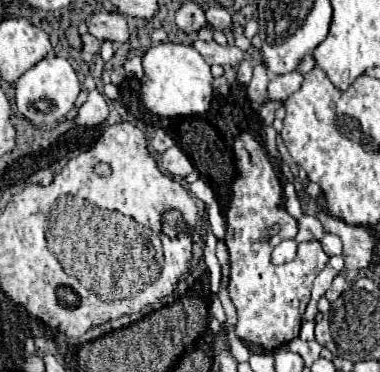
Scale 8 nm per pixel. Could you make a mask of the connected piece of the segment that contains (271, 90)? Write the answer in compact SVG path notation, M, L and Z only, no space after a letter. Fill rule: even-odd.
M296 71L272 77L272 81L268 83L268 99L286 101L296 89L300 89L300 85L302 85L302 75Z

